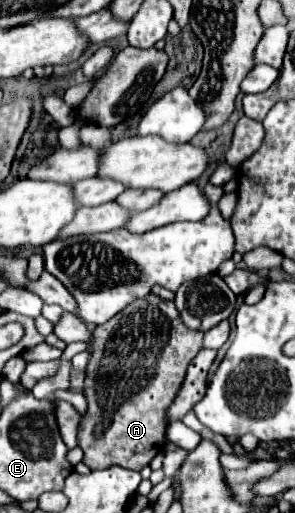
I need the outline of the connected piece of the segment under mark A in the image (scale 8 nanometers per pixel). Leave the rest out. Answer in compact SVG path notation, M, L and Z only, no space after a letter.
M154 294L134 302L130 308L116 314L94 330L94 354L86 368L84 396L88 398L88 414L82 418L78 432L78 446L84 450L84 464L90 470L104 470L108 466L122 466L128 470L142 470L160 452L164 442L164 412L174 400L190 360L202 348L202 332L192 332L182 324L174 300L162 300Z

